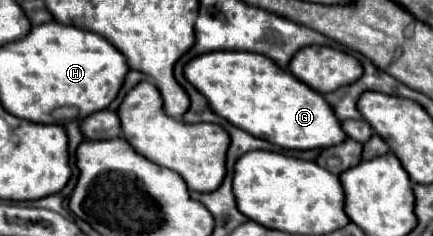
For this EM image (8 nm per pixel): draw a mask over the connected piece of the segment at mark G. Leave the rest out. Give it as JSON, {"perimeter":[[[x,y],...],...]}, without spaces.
{"perimeter":[[[248,51],[204,53],[186,63],[184,77],[208,99],[216,115],[272,145],[304,151],[332,147],[346,139],[326,99],[264,55]]]}

